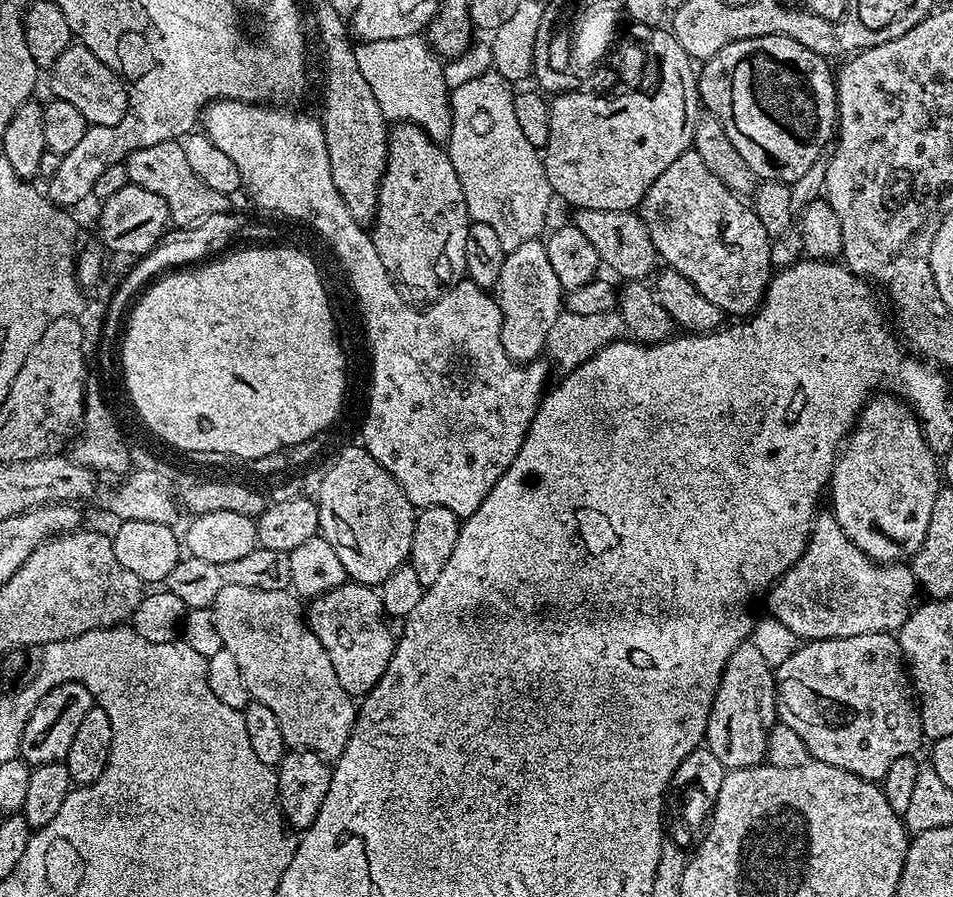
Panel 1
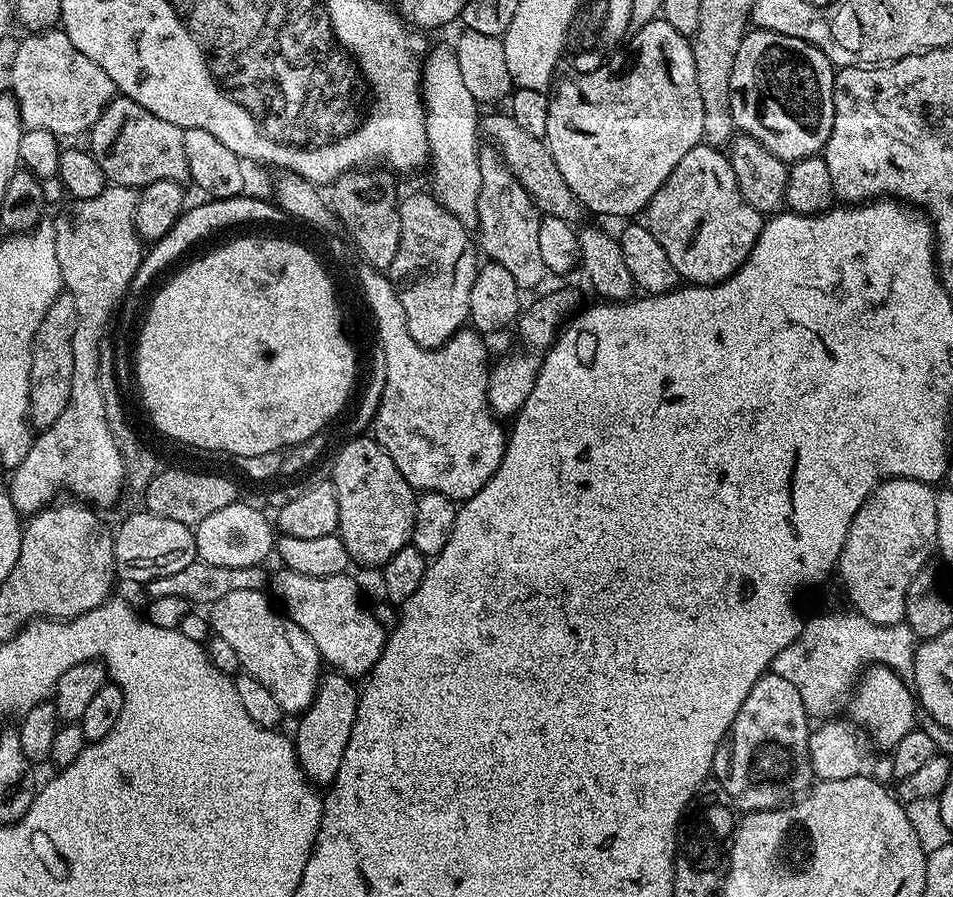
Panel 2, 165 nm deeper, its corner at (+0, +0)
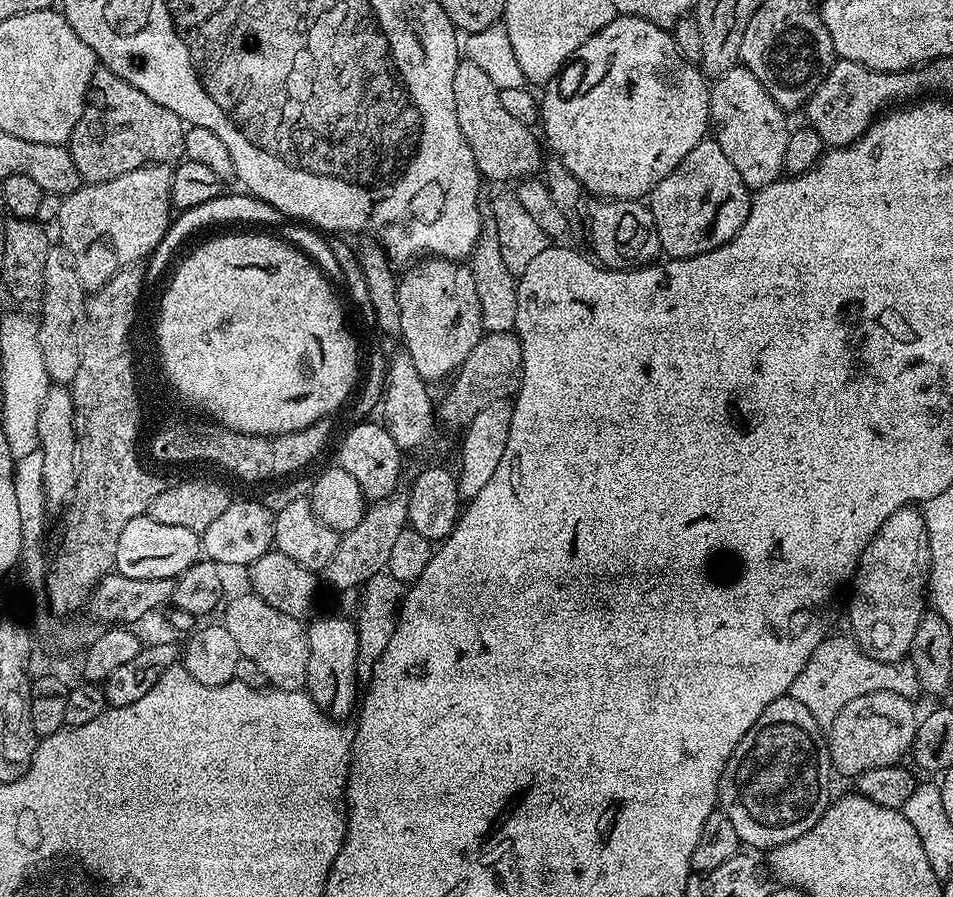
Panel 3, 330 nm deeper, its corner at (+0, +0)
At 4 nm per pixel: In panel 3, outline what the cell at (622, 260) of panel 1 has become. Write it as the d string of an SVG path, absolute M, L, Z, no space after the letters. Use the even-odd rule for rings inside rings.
M467 58L461 59L460 65L454 70L453 85L458 126L474 154L481 177L487 181L508 178L520 180L535 175L544 162L538 144L539 137L536 138L531 125L516 121L503 109L500 89L490 81L486 70L481 70Z

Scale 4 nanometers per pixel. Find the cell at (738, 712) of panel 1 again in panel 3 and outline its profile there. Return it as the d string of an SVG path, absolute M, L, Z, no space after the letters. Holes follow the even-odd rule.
M791 694L779 696L766 706L766 710L762 710L762 718L758 718L758 722L746 730L738 746L734 746L734 754L730 754L720 779L718 804L726 818L730 818L734 830L738 830L741 845L748 847L749 844L752 850L771 850L806 834L806 830L822 818L834 796L832 776L832 755L828 753L825 729L814 720L810 710Z

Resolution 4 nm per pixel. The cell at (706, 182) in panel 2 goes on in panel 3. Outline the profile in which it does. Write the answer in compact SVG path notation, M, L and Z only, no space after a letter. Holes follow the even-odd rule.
M706 138L650 193L650 207L658 226L660 250L673 260L706 254L721 248L742 230L750 214L753 193L742 182L742 174L734 170L730 158L722 154L715 139Z

